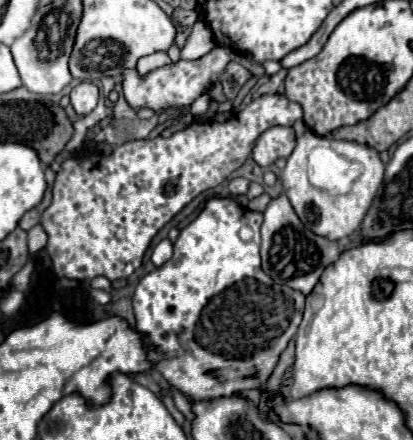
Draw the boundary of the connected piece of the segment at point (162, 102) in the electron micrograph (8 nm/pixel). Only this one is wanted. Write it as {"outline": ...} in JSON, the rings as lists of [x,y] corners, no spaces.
{"outline":[[[219,46],[219,48],[213,48],[207,56],[203,56],[197,62],[179,60],[177,64],[171,64],[167,68],[149,72],[145,78],[141,78],[137,74],[137,70],[131,70],[131,72],[125,72],[123,92],[125,92],[127,102],[135,108],[149,106],[153,110],[163,110],[169,106],[189,106],[205,88],[211,86],[211,82],[215,82],[223,74],[227,62],[231,62],[231,60],[233,60],[233,50]]]}

